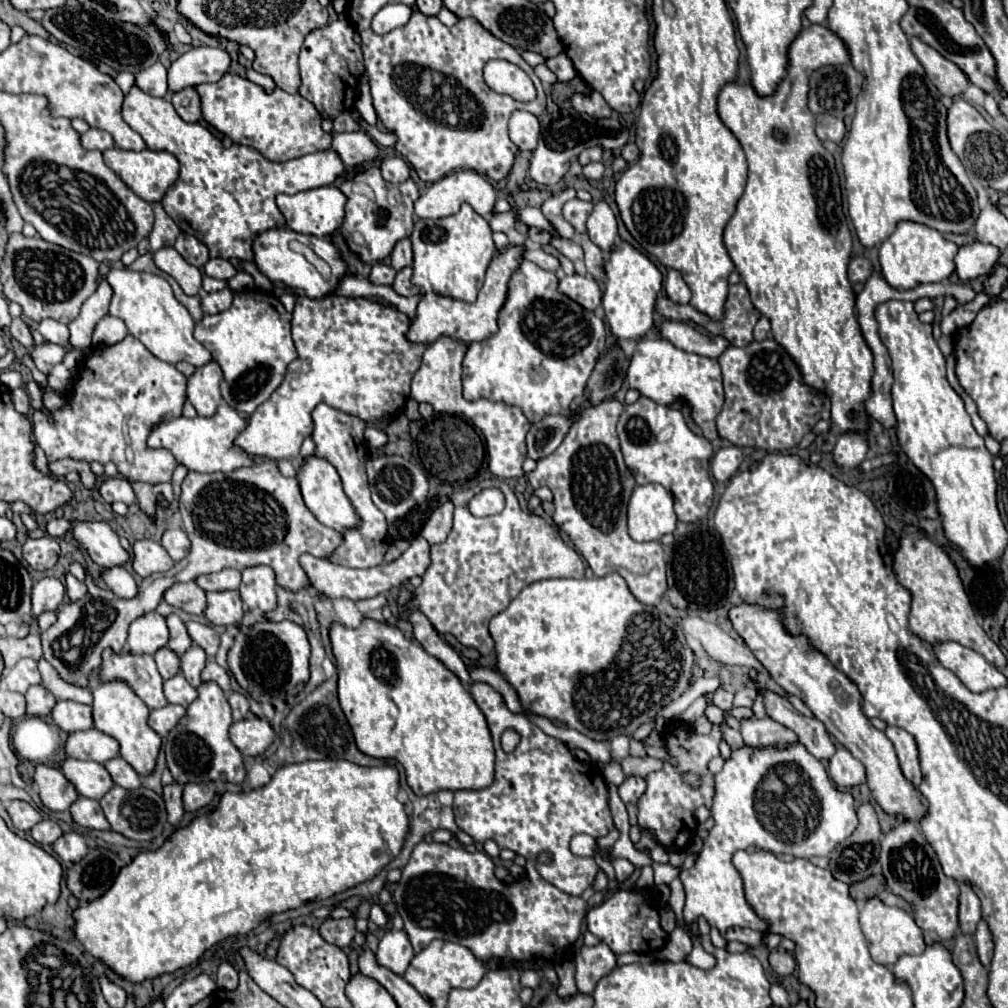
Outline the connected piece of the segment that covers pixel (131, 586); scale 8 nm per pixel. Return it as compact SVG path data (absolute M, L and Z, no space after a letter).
M126 568L104 570L104 582L118 598L134 598L138 592L138 584Z

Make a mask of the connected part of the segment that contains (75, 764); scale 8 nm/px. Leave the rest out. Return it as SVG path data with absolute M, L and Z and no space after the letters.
M66 758L62 764L64 776L76 786L80 796L100 800L112 786L112 776L98 762L84 762L76 758Z

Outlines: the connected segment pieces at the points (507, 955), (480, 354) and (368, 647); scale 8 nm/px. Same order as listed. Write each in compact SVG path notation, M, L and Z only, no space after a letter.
M420 842L420 844L414 848L410 862L408 862L408 864L404 866L404 870L402 870L402 880L400 880L400 884L396 886L396 890L394 890L394 902L396 902L396 906L398 906L400 916L404 918L404 930L406 930L408 936L410 936L410 942L412 942L412 946L414 946L414 952L422 952L422 948L426 948L432 940L440 938L440 940L456 942L456 944L462 944L462 946L470 948L472 954L474 954L478 960L482 960L484 964L486 964L490 958L510 960L510 962L526 962L526 960L532 960L532 958L536 958L536 956L550 958L550 956L554 956L556 952L562 952L562 950L570 948L570 946L578 940L580 928L582 928L582 922L584 922L584 916L586 916L586 902L584 902L580 896L578 896L578 900L576 900L576 898L572 898L570 894L566 894L566 892L558 890L556 886L552 886L550 882L546 882L546 880L536 872L532 860L526 862L526 878L524 878L524 880L518 880L518 882L514 882L514 884L504 884L504 882L500 882L500 880L494 876L494 862L492 862L492 858L490 858L486 852L466 852L466 850L462 850L462 848L450 848L448 844L436 844L436 842L432 842L432 844Z
M524 260L524 262L518 264L516 272L512 274L512 278L510 278L510 282L508 282L506 302L504 302L504 306L502 306L502 310L500 310L500 314L498 314L498 332L496 332L492 338L484 340L484 342L476 342L476 344L470 344L470 346L468 346L468 352L466 352L464 362L462 362L462 388L464 388L464 398L466 398L468 402L478 400L478 398L486 398L486 400L492 400L492 402L504 402L504 404L508 404L508 406L518 406L530 422L538 422L538 420L542 420L542 418L546 418L546 416L550 416L550 414L568 416L570 410L572 410L572 406L576 404L576 400L584 396L588 376L592 374L592 368L596 366L596 360L600 358L604 346L606 346L606 330L604 330L602 320L600 320L594 312L586 312L586 310L584 310L580 304L576 304L572 298L568 298L568 296L564 296L562 292L558 292L558 278L556 278L554 272L544 270L544 268L540 268L538 264Z
M364 618L358 628L330 624L332 654L338 668L338 698L346 720L354 732L360 752L374 758L398 760L408 778L408 786L418 796L438 790L480 790L492 784L494 748L488 724L468 688L438 658L430 656L420 644L406 638L400 628Z

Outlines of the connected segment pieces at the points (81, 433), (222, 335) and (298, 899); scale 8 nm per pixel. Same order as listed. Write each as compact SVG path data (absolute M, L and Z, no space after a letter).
M128 334L124 340L112 346L94 348L94 352L90 352L88 358L78 366L76 380L68 396L64 398L66 406L60 410L46 410L46 408L34 410L32 430L34 430L36 444L44 450L48 462L62 460L62 458L86 460L88 464L114 462L120 474L128 482L148 482L148 484L170 482L174 468L178 466L176 458L164 448L150 450L146 446L146 438L156 424L182 416L182 408L186 402L186 382L188 378L184 374L180 374L172 364L156 358L132 334Z
M236 292L232 306L214 316L204 316L194 330L194 338L212 352L224 372L222 398L234 410L250 416L282 384L286 366L296 358L290 336L292 316L278 298L262 292Z
M310 760L310 762L302 762L302 764L280 766L266 786L262 786L258 790L250 790L250 792L240 792L240 794L232 794L232 792L222 794L220 804L214 812L198 816L190 822L190 826L176 830L164 842L162 848L158 848L154 852L140 852L128 866L122 868L122 872L118 874L118 878L112 884L112 888L104 896L100 896L98 900L92 900L90 904L80 906L74 912L74 918L76 918L74 934L88 954L92 954L94 958L112 966L120 976L124 976L132 982L144 982L148 978L156 978L160 974L174 972L182 966L196 962L204 954L204 950L208 950L210 946L222 942L228 936L246 934L246 932L254 930L260 922L264 922L272 914L298 908L306 902L326 900L326 898L340 894L348 888L354 888L366 880L372 880L390 862L390 854L392 854L392 860L400 854L404 840L408 836L410 820L404 810L404 804L398 802L398 798L396 798L398 788L400 788L398 780L400 780L398 768L388 766L388 764L370 768L370 766L352 764L350 760Z

